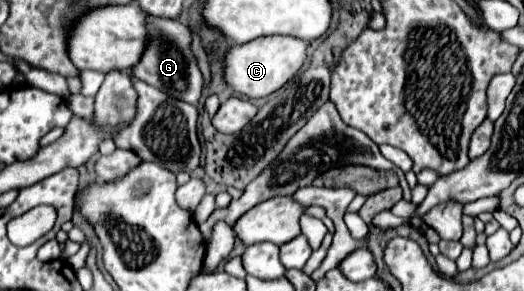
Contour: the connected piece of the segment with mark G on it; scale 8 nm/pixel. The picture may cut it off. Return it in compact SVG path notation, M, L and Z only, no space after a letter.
M148 16L148 22L150 22L150 34L152 34L150 46L146 48L142 60L134 66L132 70L134 76L170 94L172 98L198 106L200 92L202 92L202 74L196 66L194 56L190 54L190 30L182 26L178 20Z

